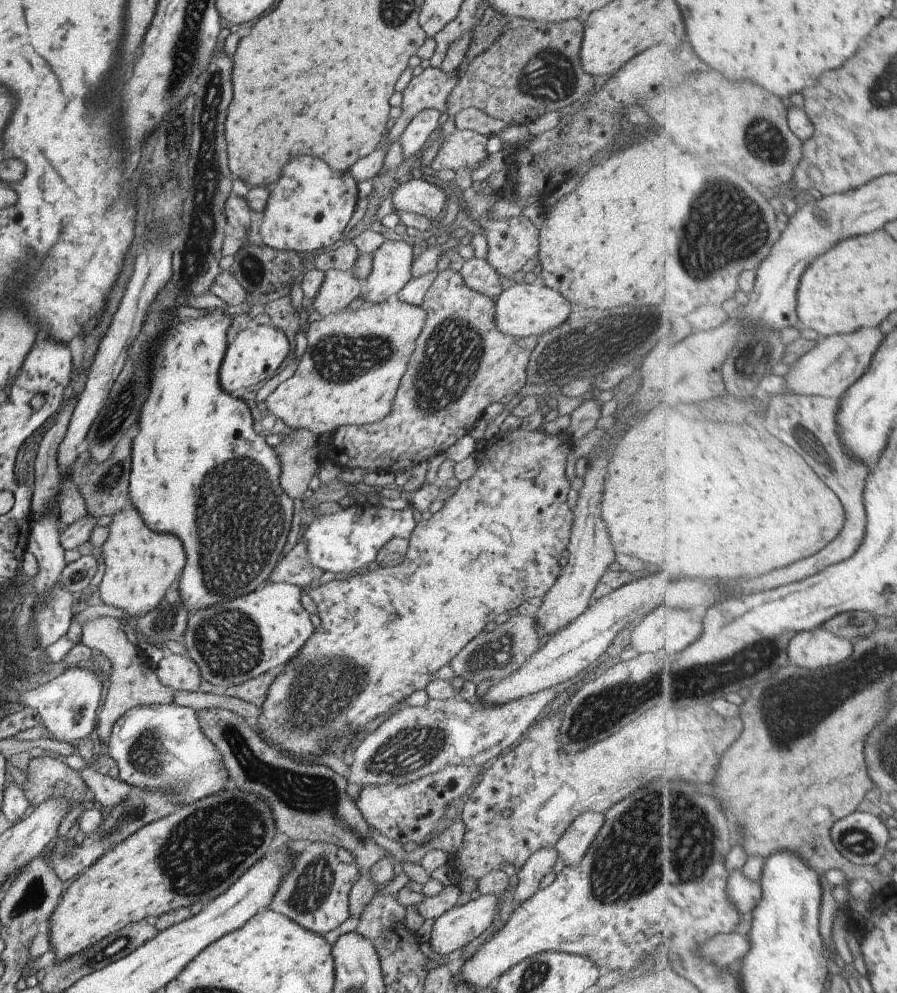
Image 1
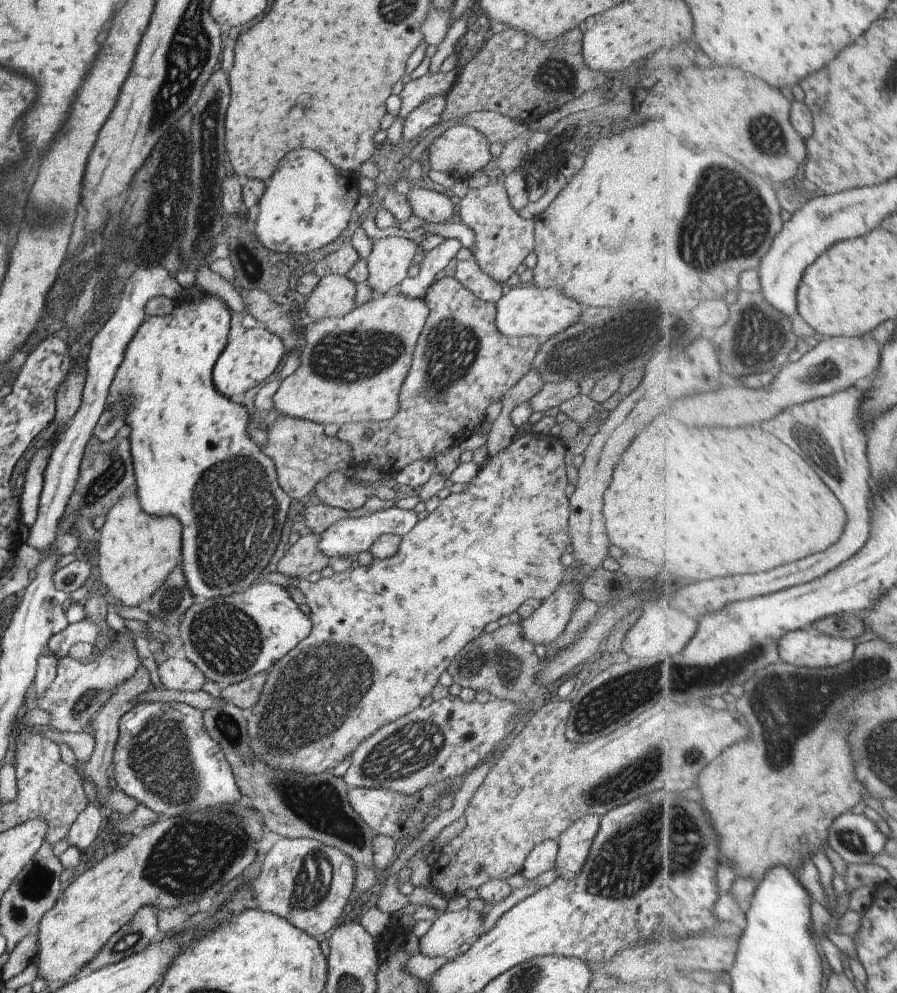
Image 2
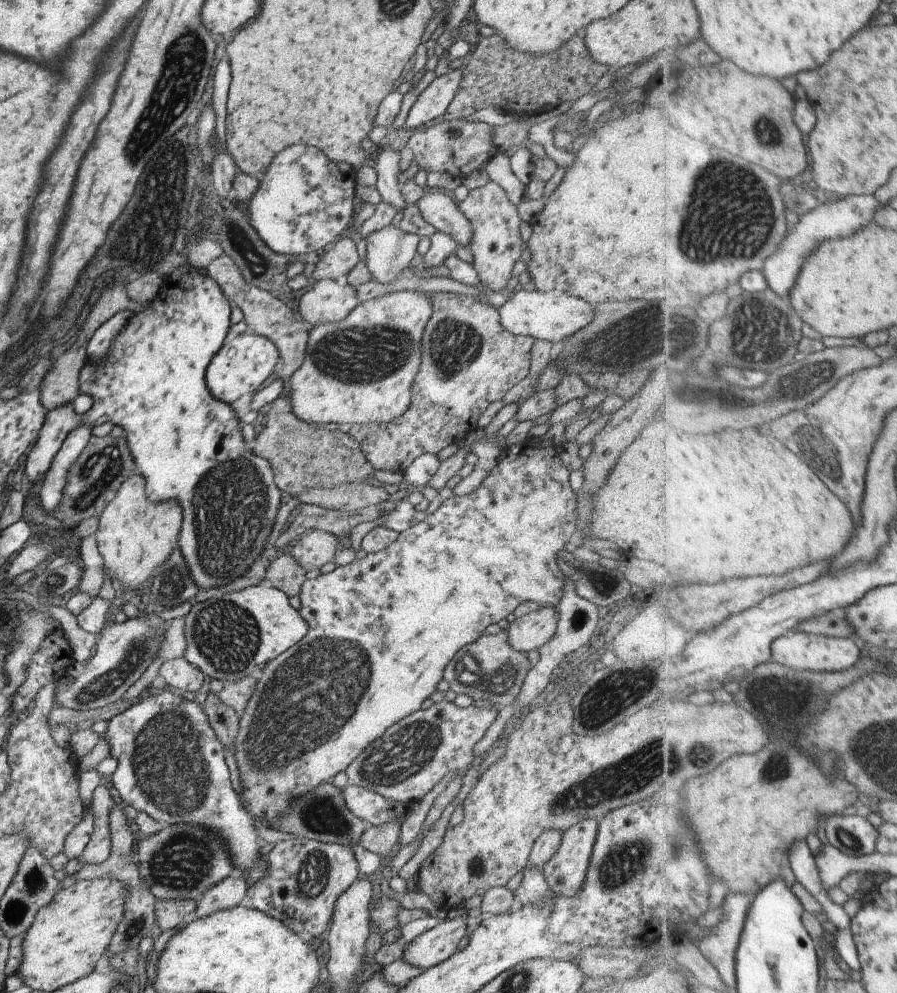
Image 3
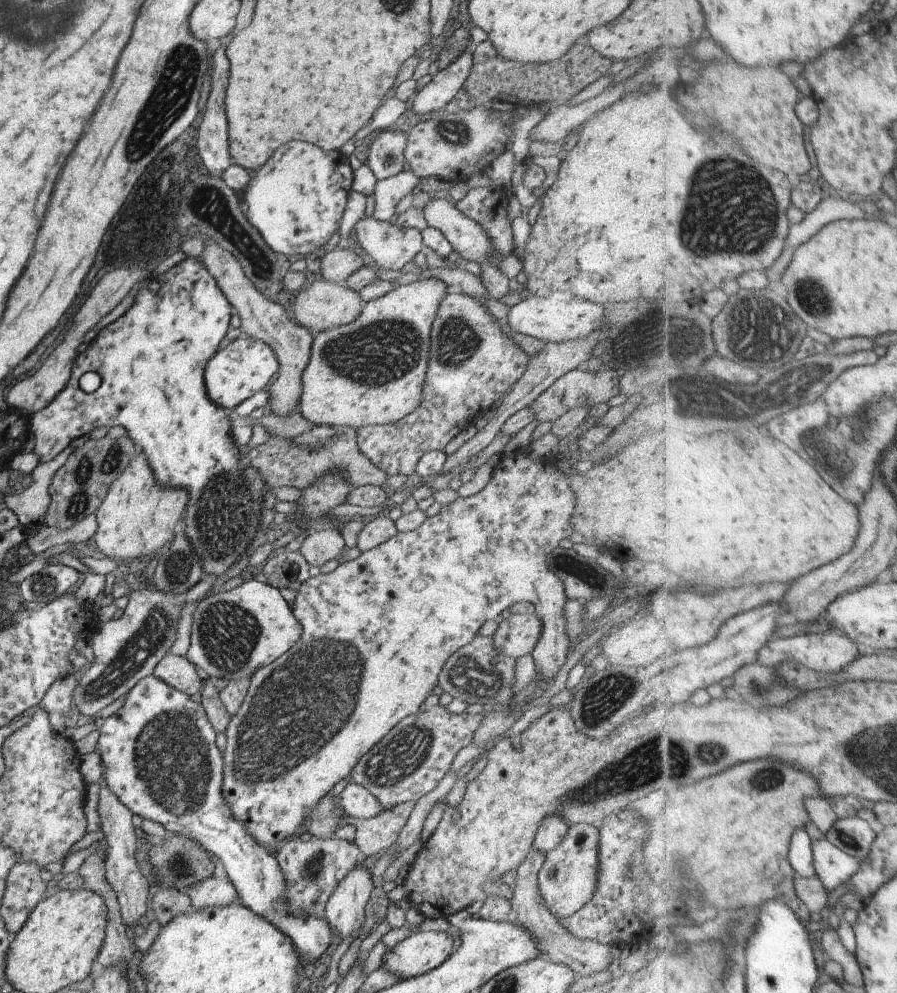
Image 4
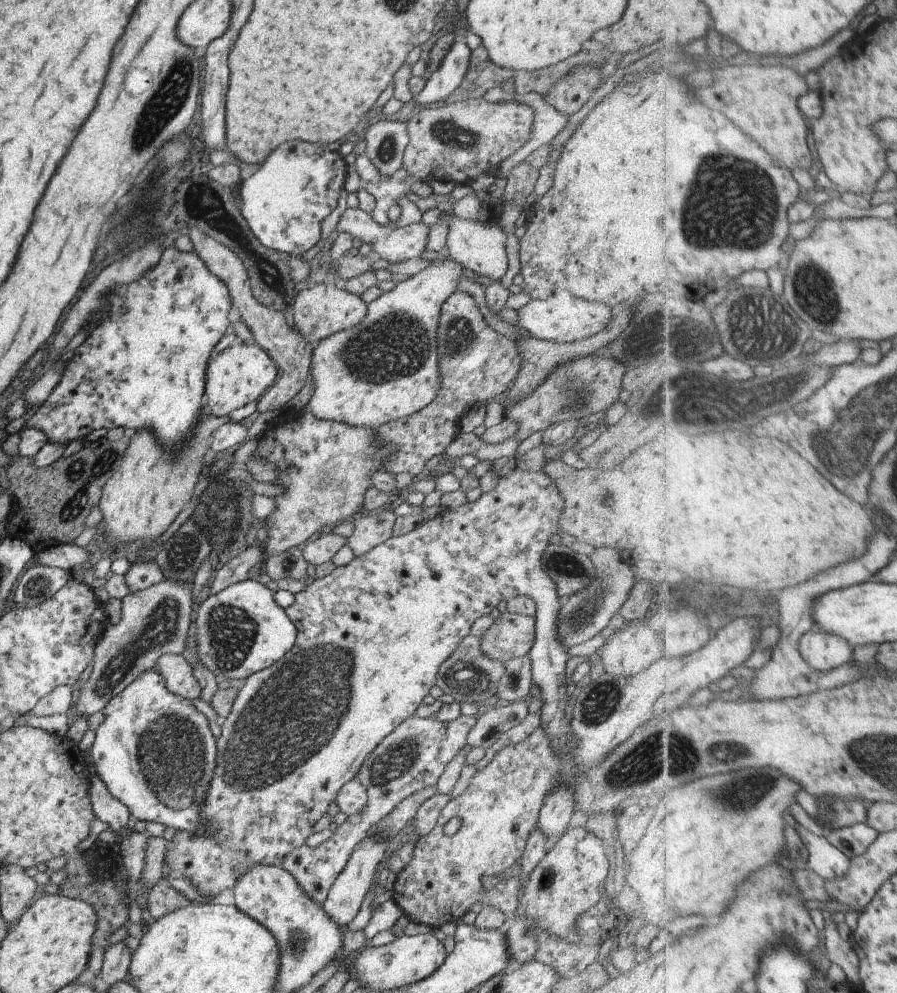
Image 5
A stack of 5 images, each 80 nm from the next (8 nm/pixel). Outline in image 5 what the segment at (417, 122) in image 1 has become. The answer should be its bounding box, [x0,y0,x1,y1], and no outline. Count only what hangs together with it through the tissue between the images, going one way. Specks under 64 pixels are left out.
[415,36,470,105]

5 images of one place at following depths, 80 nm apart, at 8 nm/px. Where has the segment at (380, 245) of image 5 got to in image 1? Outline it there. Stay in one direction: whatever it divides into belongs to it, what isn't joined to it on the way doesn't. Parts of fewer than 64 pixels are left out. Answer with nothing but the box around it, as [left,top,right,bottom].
[358,240,413,304]

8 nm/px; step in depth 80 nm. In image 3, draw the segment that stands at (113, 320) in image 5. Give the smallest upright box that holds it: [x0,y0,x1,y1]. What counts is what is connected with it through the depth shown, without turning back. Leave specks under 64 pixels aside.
[24,266,280,588]

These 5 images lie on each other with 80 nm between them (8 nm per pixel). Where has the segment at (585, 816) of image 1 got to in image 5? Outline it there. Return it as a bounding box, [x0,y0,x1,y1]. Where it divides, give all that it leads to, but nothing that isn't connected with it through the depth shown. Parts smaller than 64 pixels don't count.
[502,827,609,973]

